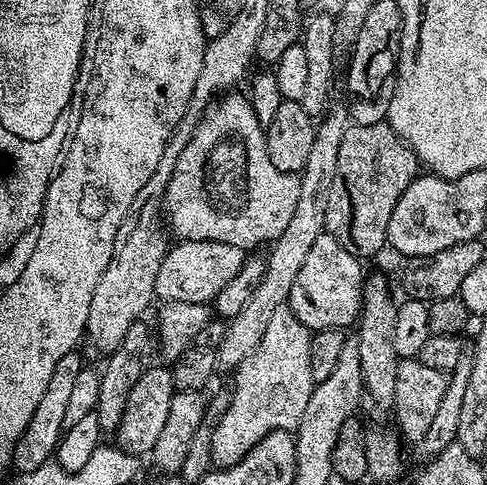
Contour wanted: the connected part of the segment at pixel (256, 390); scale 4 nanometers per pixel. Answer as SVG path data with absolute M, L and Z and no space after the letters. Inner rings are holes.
M289 305L278 306L276 312L272 312L264 340L260 340L252 356L245 358L233 371L234 390L229 391L230 403L214 422L210 461L215 467L236 464L272 432L297 431L316 385L308 361L311 333L307 326L296 320Z

